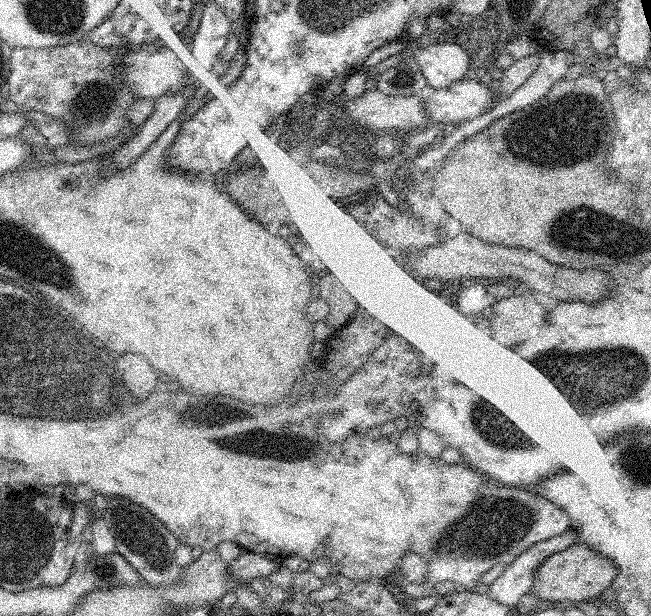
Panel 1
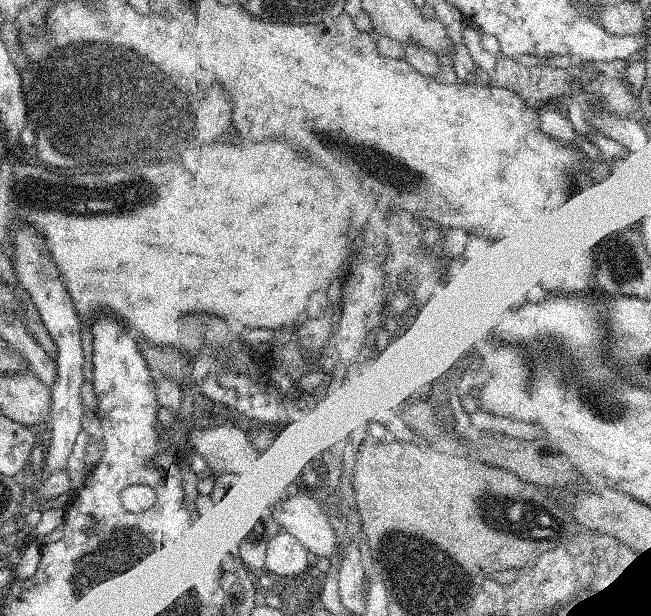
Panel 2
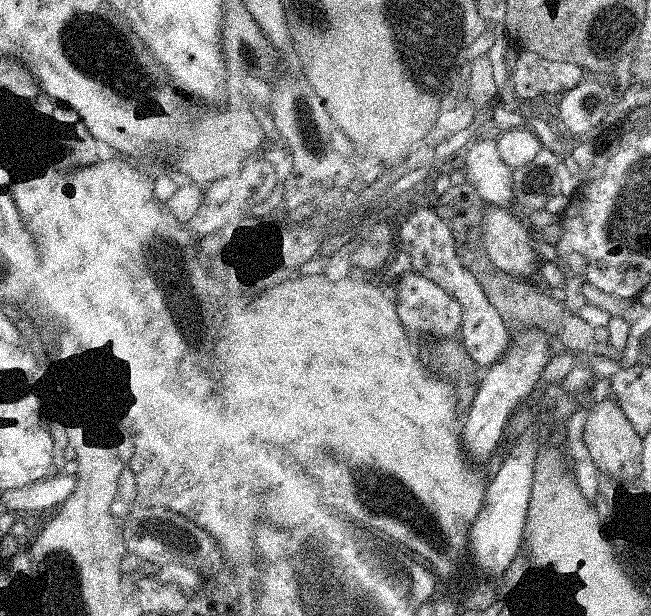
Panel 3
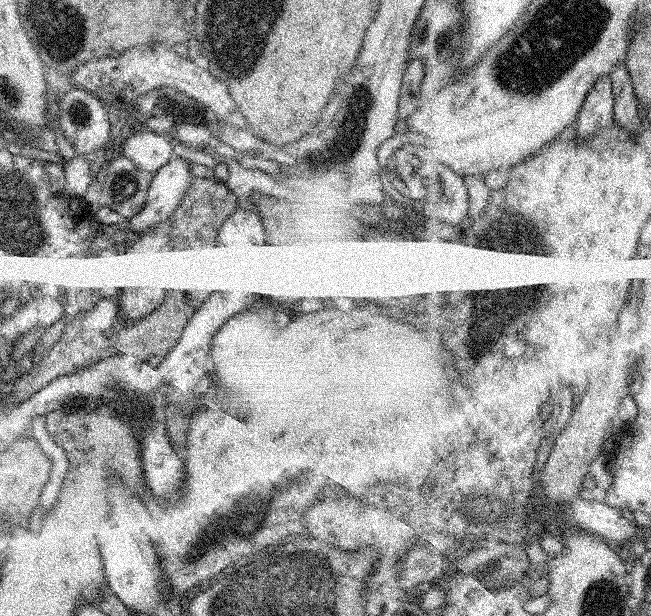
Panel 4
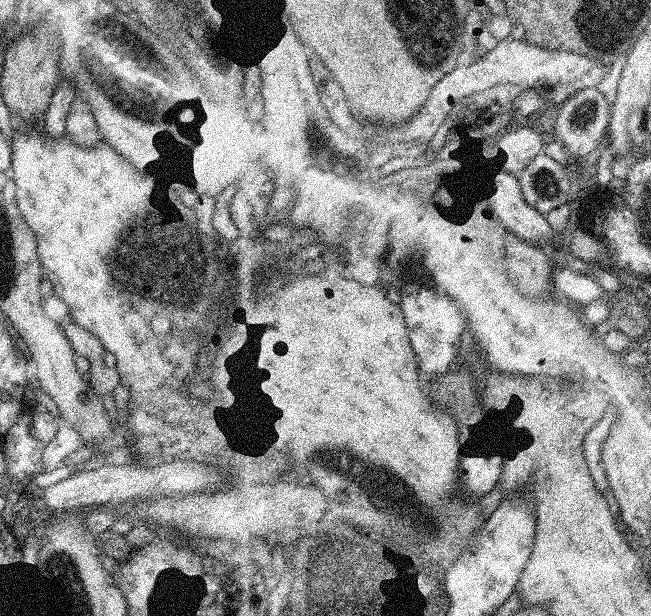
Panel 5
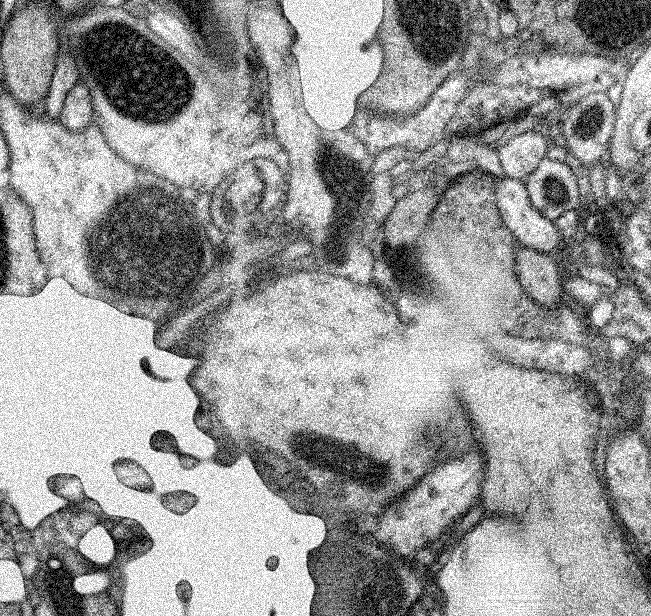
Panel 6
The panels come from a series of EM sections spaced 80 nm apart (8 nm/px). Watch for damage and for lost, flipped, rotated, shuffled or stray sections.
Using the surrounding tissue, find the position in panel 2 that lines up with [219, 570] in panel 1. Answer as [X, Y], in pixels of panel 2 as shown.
[391, 24]

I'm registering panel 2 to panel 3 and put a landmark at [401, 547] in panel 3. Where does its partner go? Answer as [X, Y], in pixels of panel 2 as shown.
[91, 170]

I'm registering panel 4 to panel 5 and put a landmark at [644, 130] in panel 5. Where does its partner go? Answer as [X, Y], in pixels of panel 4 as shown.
[21, 138]

